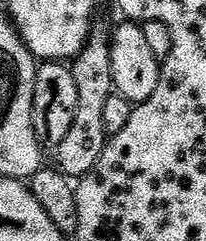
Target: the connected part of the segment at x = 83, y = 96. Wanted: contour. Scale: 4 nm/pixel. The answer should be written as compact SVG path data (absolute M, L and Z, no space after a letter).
M92 28L91 38L69 65L73 83L77 83L77 115L73 115L73 127L69 127L69 135L65 135L65 139L61 139L61 143L53 149L54 164L68 179L82 179L94 173L109 140L105 131L105 99L112 97L115 87L111 34L110 28Z

